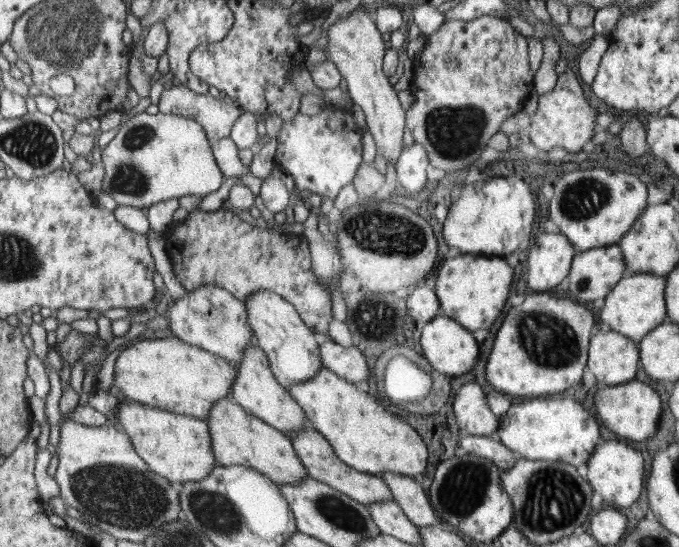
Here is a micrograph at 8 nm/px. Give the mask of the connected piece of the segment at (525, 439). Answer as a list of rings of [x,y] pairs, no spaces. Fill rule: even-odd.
[[[559,394],[515,404],[502,416],[496,435],[519,459],[565,462],[577,467],[592,458],[594,446],[600,440],[600,426],[573,396]]]

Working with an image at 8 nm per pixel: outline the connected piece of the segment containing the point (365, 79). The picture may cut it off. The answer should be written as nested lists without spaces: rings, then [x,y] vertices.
[[[356,8],[350,12],[350,16],[340,18],[337,23],[327,28],[327,58],[335,65],[340,75],[348,85],[351,100],[358,104],[364,111],[368,132],[374,137],[377,146],[377,155],[382,154],[387,163],[396,164],[401,156],[402,136],[406,126],[406,112],[400,106],[400,101],[394,88],[390,86],[390,80],[382,72],[382,58],[384,58],[384,40],[380,32],[376,30],[372,18],[364,8]]]

